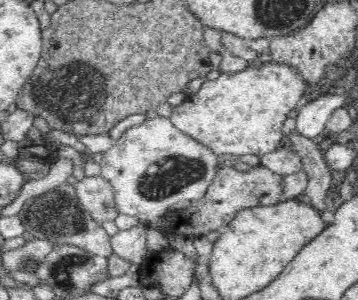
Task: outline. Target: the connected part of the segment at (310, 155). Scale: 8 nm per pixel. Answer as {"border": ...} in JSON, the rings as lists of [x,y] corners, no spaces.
{"border":[[[297,129],[282,138],[285,143],[298,151],[303,168],[309,174],[309,181],[303,192],[305,202],[316,209],[324,224],[328,225],[330,218],[332,219],[332,212],[325,205],[324,198],[331,184],[329,163],[324,159],[320,149],[316,148],[316,140],[300,134]]]}

